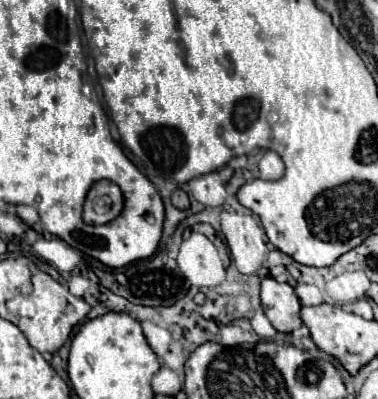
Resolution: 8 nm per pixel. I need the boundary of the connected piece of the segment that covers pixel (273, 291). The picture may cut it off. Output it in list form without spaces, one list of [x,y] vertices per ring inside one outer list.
[[[266,276],[262,280],[260,300],[264,314],[278,332],[290,334],[302,326],[300,300],[290,284],[276,282],[272,276]]]

